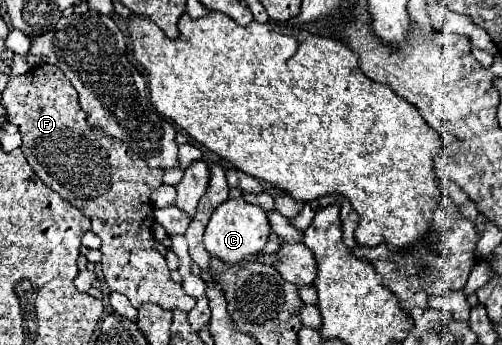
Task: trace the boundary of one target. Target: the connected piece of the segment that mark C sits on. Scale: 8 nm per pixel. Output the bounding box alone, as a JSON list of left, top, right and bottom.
[205,197,271,265]

